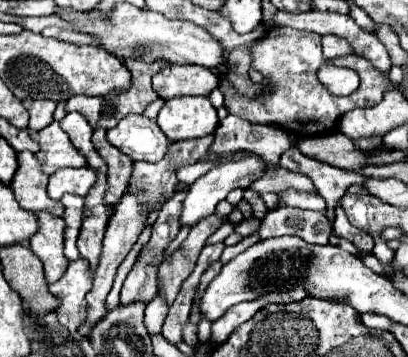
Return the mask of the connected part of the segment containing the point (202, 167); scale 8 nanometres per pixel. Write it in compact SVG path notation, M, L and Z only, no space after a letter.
M204 156L204 158L202 158L202 160L198 160L196 164L180 168L180 170L176 172L176 176L178 176L178 180L180 180L180 182L192 184L192 182L194 182L194 180L198 180L200 176L204 176L212 166L214 166L214 164L212 164L212 162L208 162L208 156Z

